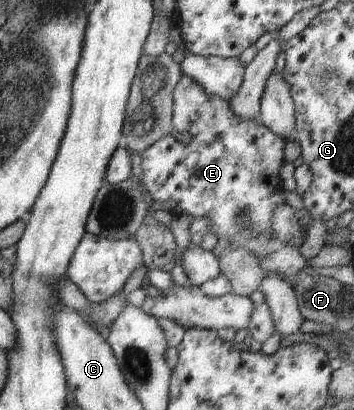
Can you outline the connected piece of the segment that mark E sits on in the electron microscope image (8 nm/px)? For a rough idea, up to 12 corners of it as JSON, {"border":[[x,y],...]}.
{"border":[[181,75],[141,157],[172,217],[257,260],[283,139]]}

